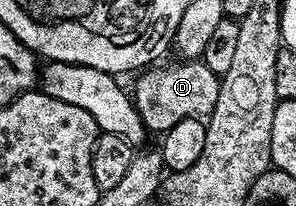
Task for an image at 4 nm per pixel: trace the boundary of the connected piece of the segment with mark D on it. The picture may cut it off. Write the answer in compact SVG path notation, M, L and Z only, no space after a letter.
M176 61L169 63L166 67L162 65L153 65L148 69L142 70L136 76L137 84L131 87L131 98L134 106L137 107L139 117L143 125L150 131L164 133L170 131L179 121L184 119L208 120L209 114L215 109L215 101L219 101L219 89L221 81L216 73L208 68L208 65L202 61Z

